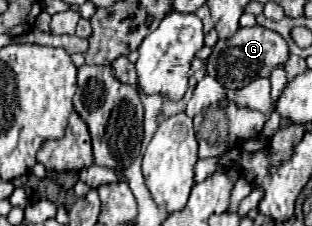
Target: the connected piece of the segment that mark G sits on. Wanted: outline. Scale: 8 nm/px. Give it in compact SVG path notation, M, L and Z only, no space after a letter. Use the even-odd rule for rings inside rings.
M261 25L253 27L239 27L237 33L229 39L219 39L207 59L207 75L215 77L227 91L235 91L245 87L257 77L269 77L271 69L283 65L289 57L289 49L285 39Z

